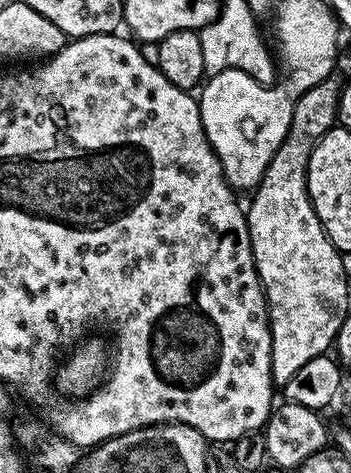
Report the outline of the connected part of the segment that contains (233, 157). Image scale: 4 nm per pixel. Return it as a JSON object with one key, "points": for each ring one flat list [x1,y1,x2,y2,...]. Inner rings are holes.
{"points":[[223,69,212,75,198,93,203,129,221,162,227,183,236,190,258,188,273,154,277,154,277,146,285,142,295,105,293,96,277,87,262,85,244,70]]}

